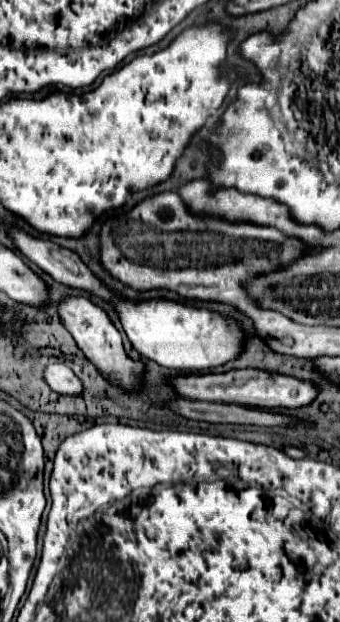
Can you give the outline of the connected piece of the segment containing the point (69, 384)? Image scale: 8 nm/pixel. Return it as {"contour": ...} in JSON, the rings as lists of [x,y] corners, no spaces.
{"contour":[[[48,365],[46,383],[60,395],[80,395],[84,389],[80,379],[66,365]]]}

